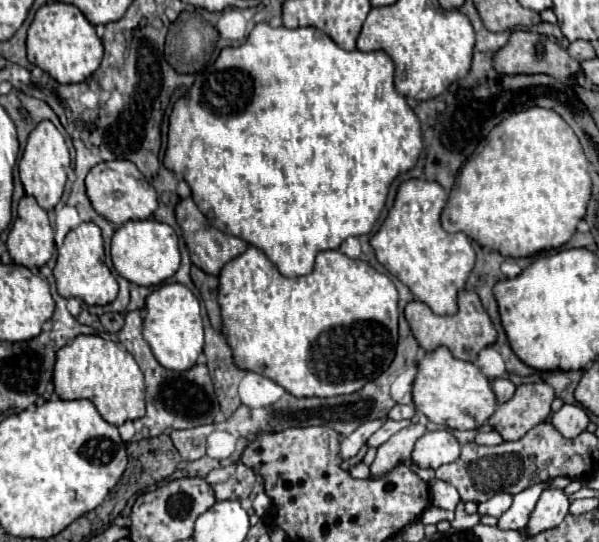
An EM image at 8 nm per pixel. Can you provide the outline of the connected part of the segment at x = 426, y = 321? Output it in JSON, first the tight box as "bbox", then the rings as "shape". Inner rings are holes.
{"bbox":[405,291,497,363],"shape":[[[461,291],[459,293],[459,311],[455,315],[435,315],[425,303],[421,301],[411,301],[405,307],[405,319],[409,321],[409,327],[419,343],[419,347],[427,353],[435,351],[437,347],[447,347],[455,359],[475,363],[479,357],[479,351],[493,345],[497,341],[497,331],[481,305],[479,297],[471,291]]]}

